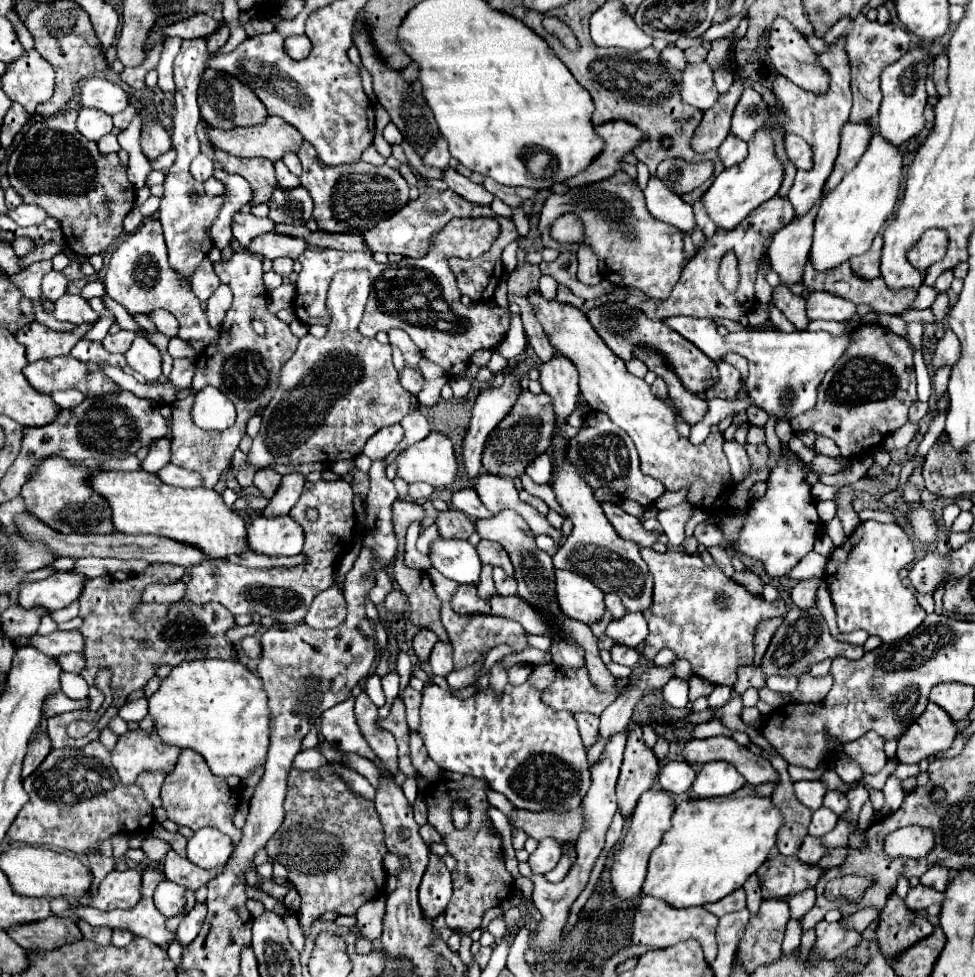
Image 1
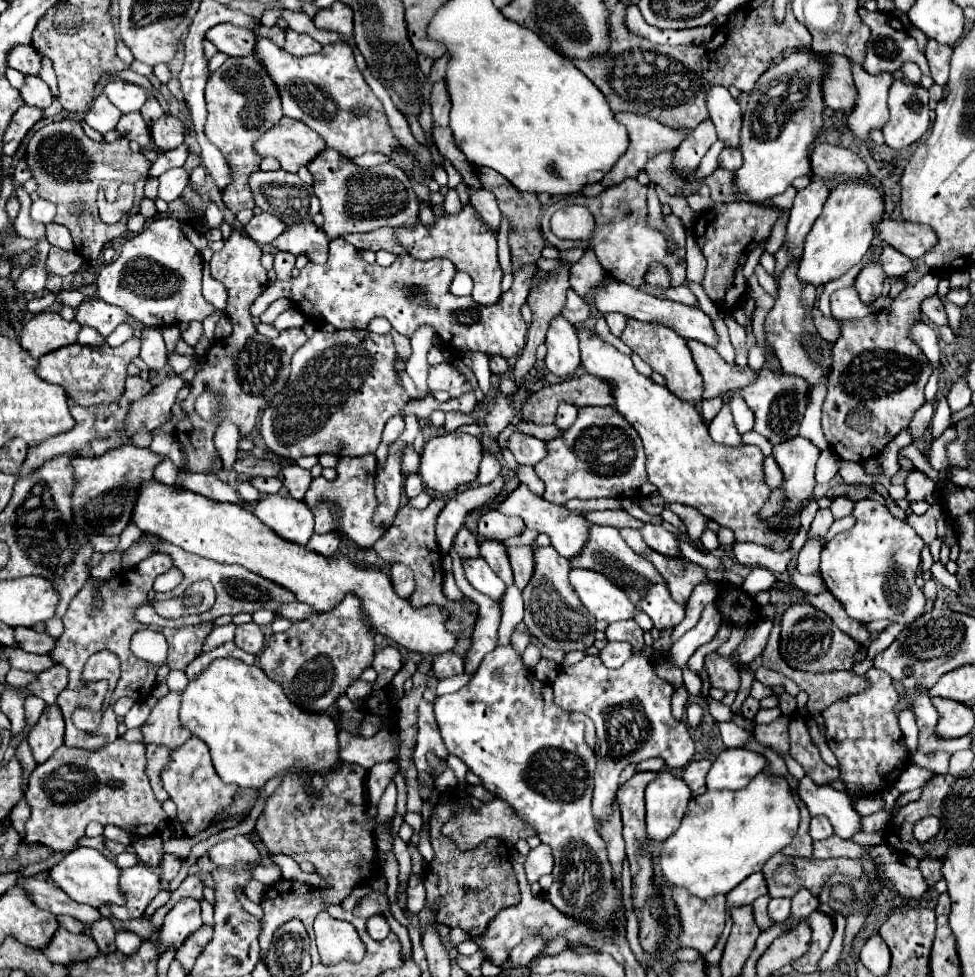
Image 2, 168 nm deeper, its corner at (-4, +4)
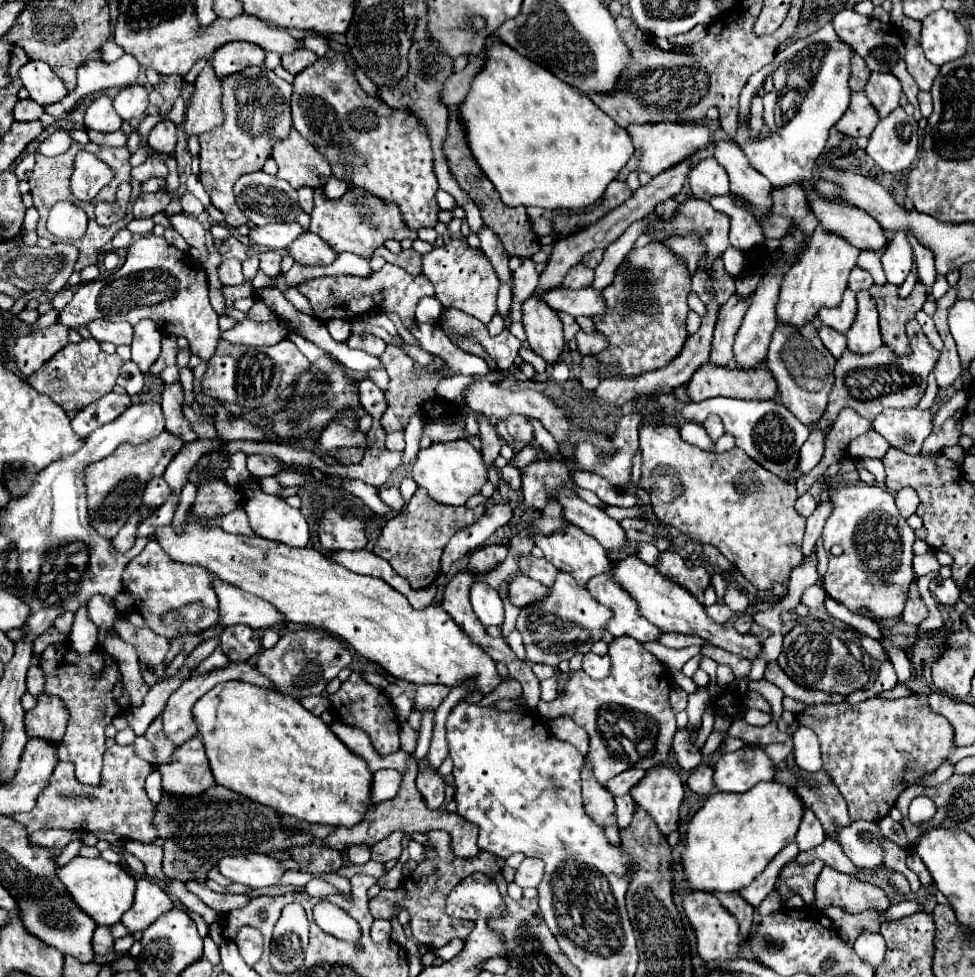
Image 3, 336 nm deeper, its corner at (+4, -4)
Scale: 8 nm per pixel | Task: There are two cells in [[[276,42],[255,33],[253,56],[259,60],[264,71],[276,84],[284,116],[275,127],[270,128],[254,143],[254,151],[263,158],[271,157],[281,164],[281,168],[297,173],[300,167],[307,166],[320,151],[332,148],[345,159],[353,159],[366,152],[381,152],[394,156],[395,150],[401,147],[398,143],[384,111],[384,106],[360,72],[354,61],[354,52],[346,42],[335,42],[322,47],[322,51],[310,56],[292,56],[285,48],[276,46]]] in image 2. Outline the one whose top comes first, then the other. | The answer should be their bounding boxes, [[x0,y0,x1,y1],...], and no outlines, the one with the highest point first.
[[253,33,401,159],[254,116,326,173]]

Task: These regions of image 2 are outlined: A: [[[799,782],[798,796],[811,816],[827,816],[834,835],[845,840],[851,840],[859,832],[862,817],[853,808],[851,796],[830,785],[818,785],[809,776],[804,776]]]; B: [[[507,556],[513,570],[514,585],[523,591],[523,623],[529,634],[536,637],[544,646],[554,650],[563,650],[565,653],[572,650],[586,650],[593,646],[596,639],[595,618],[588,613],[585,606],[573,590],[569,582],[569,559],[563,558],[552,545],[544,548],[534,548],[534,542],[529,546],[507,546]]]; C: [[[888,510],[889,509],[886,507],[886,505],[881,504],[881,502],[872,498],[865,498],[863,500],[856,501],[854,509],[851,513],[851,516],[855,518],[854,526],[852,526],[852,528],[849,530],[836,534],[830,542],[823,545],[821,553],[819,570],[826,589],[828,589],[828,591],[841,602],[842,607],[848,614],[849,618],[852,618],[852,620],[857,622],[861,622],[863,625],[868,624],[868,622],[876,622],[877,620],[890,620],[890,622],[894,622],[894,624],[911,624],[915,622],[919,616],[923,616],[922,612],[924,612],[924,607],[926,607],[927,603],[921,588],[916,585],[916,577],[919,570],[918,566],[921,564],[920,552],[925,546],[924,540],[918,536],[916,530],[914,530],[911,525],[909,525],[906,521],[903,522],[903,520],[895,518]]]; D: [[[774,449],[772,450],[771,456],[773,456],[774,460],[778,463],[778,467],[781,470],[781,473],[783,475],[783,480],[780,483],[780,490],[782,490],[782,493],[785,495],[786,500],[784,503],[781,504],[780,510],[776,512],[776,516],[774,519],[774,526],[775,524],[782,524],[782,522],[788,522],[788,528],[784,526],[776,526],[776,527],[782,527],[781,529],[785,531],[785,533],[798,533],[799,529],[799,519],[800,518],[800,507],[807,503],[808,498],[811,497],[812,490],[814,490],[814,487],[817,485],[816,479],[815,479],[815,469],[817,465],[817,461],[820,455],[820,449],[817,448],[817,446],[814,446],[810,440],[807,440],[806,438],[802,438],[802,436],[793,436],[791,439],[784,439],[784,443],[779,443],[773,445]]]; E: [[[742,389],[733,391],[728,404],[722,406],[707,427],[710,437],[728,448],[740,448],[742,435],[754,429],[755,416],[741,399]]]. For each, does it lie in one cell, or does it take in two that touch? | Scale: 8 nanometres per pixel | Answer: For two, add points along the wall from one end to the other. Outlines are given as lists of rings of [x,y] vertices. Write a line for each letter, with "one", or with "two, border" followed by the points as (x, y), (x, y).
A: one
B: two, border (529, 546), (534, 562), (531, 576), (523, 590)
C: one
D: one
E: two, border (727, 404), (733, 424), (741, 435)

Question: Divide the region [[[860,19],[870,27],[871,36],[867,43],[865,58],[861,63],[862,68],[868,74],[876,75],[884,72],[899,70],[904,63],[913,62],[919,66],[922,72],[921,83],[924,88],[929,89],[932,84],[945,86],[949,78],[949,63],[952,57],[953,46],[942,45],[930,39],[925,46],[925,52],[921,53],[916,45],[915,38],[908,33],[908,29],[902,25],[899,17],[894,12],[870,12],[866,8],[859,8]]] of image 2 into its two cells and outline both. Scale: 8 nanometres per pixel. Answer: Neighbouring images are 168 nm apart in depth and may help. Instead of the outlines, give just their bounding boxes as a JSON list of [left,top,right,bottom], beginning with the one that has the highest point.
[[859,7,935,89],[924,39,953,87]]

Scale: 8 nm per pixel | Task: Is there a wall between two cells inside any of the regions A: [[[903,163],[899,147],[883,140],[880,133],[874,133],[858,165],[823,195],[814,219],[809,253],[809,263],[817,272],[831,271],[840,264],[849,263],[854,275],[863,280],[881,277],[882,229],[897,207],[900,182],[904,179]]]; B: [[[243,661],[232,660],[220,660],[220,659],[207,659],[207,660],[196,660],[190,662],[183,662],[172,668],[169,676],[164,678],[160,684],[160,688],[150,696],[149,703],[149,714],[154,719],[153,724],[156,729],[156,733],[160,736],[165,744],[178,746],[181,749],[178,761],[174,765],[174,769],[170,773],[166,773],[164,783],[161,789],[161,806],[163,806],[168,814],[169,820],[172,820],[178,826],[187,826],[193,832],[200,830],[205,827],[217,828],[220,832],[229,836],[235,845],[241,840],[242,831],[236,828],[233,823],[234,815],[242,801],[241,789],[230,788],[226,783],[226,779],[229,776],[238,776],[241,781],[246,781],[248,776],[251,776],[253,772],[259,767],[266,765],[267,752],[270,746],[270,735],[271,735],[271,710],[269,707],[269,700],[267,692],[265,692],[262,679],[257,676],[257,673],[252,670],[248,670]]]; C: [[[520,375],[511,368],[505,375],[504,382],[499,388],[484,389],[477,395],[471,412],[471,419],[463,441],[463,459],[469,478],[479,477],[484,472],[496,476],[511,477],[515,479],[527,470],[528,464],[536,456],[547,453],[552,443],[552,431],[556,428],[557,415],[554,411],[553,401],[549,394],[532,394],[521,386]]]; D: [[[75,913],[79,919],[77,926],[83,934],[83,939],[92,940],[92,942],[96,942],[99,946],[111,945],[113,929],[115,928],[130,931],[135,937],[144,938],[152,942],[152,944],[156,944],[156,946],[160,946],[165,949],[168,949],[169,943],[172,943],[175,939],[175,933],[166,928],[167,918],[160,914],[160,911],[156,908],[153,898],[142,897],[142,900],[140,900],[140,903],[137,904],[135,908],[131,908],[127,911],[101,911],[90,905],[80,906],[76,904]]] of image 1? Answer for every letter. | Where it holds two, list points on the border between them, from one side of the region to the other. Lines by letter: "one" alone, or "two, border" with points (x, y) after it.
A: two, border (881, 234), (879, 233), (871, 241), (867, 250), (860, 255), (856, 255), (849, 262)
B: two, border (181, 749), (189, 748), (197, 751), (203, 757), (209, 769), (224, 779)
C: two, border (523, 389), (509, 412), (487, 436), (481, 453), (481, 466), (483, 469)
D: two, border (79, 920), (81, 919), (92, 926), (106, 926), (112, 929)

